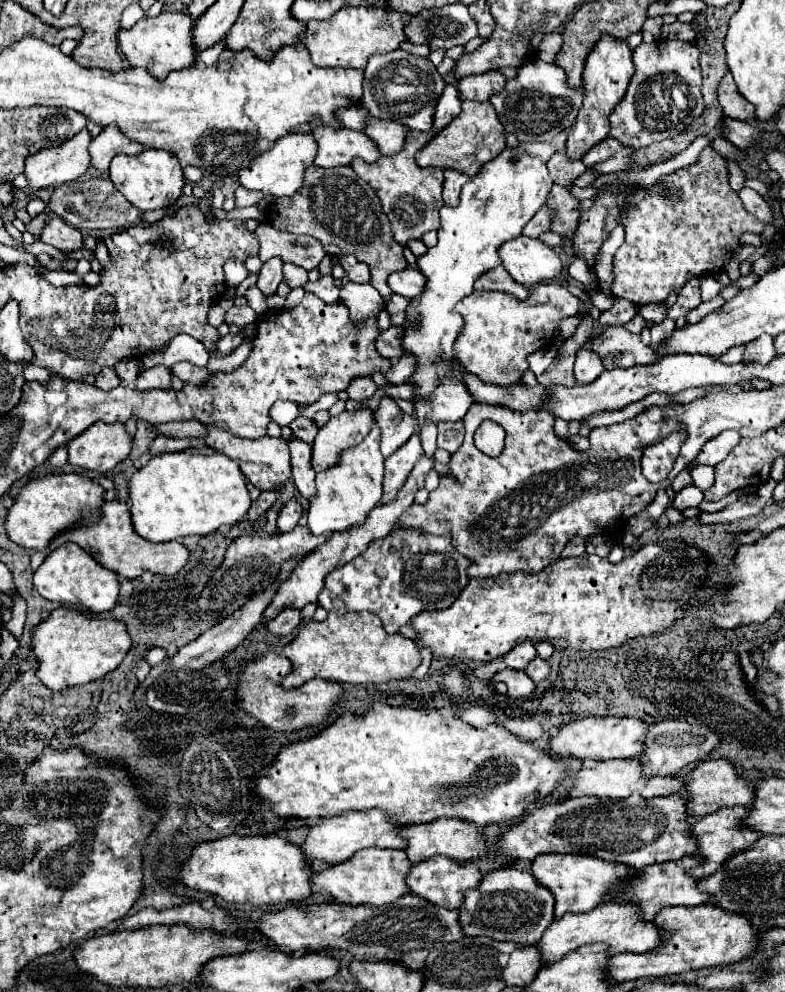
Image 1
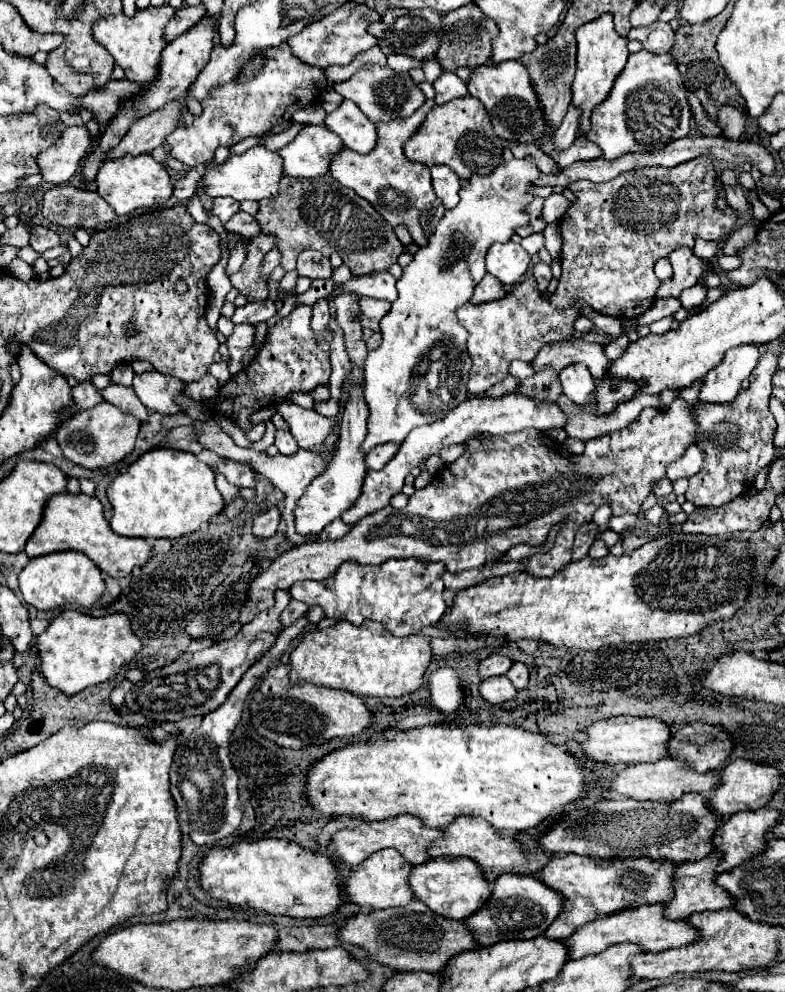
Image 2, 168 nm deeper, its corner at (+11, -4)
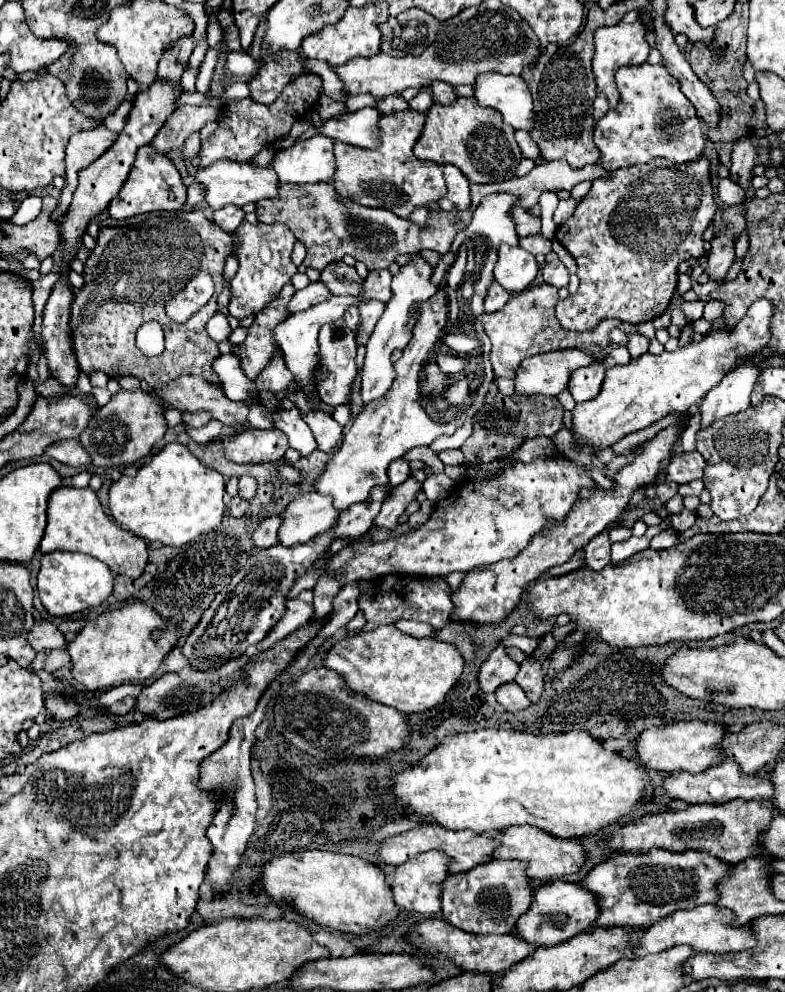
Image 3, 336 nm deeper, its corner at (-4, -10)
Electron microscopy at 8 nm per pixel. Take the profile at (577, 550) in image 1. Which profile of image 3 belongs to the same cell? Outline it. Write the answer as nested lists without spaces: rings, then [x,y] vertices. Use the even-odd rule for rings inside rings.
[[[605,529],[603,533],[599,533],[597,537],[593,537],[587,547],[585,547],[585,557],[587,557],[587,567],[591,569],[603,569],[611,559],[599,559],[599,557],[609,557],[609,549],[611,549],[611,543],[609,543],[609,535],[607,535],[609,529]]]

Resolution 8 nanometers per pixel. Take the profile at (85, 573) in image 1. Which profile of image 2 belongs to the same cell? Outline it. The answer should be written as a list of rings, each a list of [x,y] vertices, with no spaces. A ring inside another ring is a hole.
[[[58,551],[28,561],[28,565],[20,573],[20,591],[24,595],[24,601],[34,605],[40,611],[56,609],[62,605],[92,609],[94,605],[100,603],[106,585],[104,585],[102,571],[84,553]]]

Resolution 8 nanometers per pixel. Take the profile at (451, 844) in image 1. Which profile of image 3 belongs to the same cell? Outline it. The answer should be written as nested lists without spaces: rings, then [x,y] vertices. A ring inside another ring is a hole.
[[[523,825],[523,827],[511,827],[505,829],[503,835],[497,837],[499,849],[495,849],[497,859],[519,859],[527,863],[527,875],[531,879],[561,879],[571,873],[579,873],[581,867],[587,861],[587,853],[579,839],[561,839],[555,835],[549,835],[537,827]]]

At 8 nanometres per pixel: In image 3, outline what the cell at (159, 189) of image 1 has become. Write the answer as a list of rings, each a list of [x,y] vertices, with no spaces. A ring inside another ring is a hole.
[[[149,145],[141,147],[137,151],[133,169],[125,181],[125,185],[121,187],[119,195],[109,203],[107,211],[113,219],[129,219],[141,213],[149,213],[149,211],[179,211],[185,205],[185,191],[187,187],[181,181],[179,171],[175,169],[175,165],[171,163],[171,159],[167,155],[155,153]]]

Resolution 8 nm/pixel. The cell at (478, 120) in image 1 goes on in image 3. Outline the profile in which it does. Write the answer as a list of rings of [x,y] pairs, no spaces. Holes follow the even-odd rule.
[[[457,97],[449,105],[431,105],[425,113],[425,125],[419,141],[413,147],[417,159],[427,159],[439,165],[455,165],[471,183],[495,183],[515,177],[521,161],[521,151],[511,129],[495,109],[477,105],[473,97]]]

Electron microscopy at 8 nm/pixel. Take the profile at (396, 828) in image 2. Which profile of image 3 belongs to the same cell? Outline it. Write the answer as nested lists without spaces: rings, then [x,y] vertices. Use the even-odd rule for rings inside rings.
[[[421,825],[421,827],[415,827],[415,829],[407,831],[407,833],[385,839],[381,843],[381,857],[389,865],[401,865],[403,861],[409,861],[411,857],[417,857],[425,851],[437,849],[437,851],[443,851],[443,853],[453,857],[451,873],[465,873],[465,871],[469,871],[469,869],[473,869],[481,863],[491,861],[493,859],[493,849],[497,849],[497,847],[499,847],[499,843],[491,835],[479,835],[479,833],[473,833],[469,829],[451,831],[451,829],[445,829],[441,825]]]

